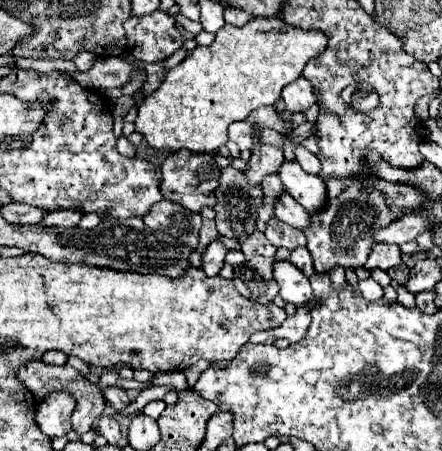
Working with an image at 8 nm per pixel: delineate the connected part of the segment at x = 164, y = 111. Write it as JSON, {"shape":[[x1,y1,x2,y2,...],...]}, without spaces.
{"shape":[[278,16,272,18,252,18,244,26,226,24,214,38,214,42,206,48,194,48,188,56,174,66,166,76,160,88,146,96,146,100,138,108,136,130,144,134,148,144,156,150,176,152,180,148,192,152,214,152,218,146,226,144,228,124,236,120,244,120,258,106,272,106,286,84,294,82,304,66,316,58,328,46,328,38,320,30,304,30,298,26,290,26]]}

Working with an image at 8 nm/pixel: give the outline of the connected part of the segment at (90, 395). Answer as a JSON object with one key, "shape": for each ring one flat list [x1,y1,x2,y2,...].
{"shape":[[30,360,28,364,24,364,24,368,20,368,20,380,24,380,24,386,32,394,36,394,38,398,44,398,44,396,48,396,54,390,68,390,76,398,76,402,78,402,76,410,72,414,72,428,78,434,88,432,92,428,92,424,102,416,102,410,104,410,104,396,102,396,102,392,92,382,88,382,78,370,74,370,68,364,56,366,56,364,46,364,44,360]]}

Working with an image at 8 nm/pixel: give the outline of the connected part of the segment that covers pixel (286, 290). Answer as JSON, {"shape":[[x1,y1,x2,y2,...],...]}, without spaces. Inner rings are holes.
{"shape":[[290,260,274,262,272,274,276,276,276,284,280,286,280,296,284,298,284,302,292,302,292,304,300,306,310,300,310,296,312,296,310,282,298,268,294,268,294,264]]}

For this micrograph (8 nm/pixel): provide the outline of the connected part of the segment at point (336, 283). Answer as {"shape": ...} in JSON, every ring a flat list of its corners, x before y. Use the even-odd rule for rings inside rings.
{"shape":[[335,266,330,271,329,276,334,288,340,292,346,282,345,269,341,266]]}

